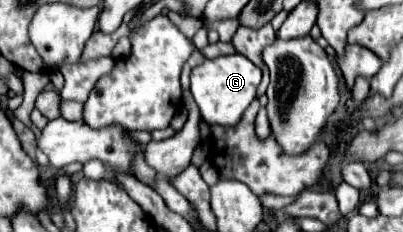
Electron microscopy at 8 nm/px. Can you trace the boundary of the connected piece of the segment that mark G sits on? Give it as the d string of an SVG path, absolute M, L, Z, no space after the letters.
M239 54L205 60L203 64L191 70L191 94L201 110L201 118L207 124L235 126L241 120L247 106L253 102L259 82L261 82L261 68L251 64L251 60Z

